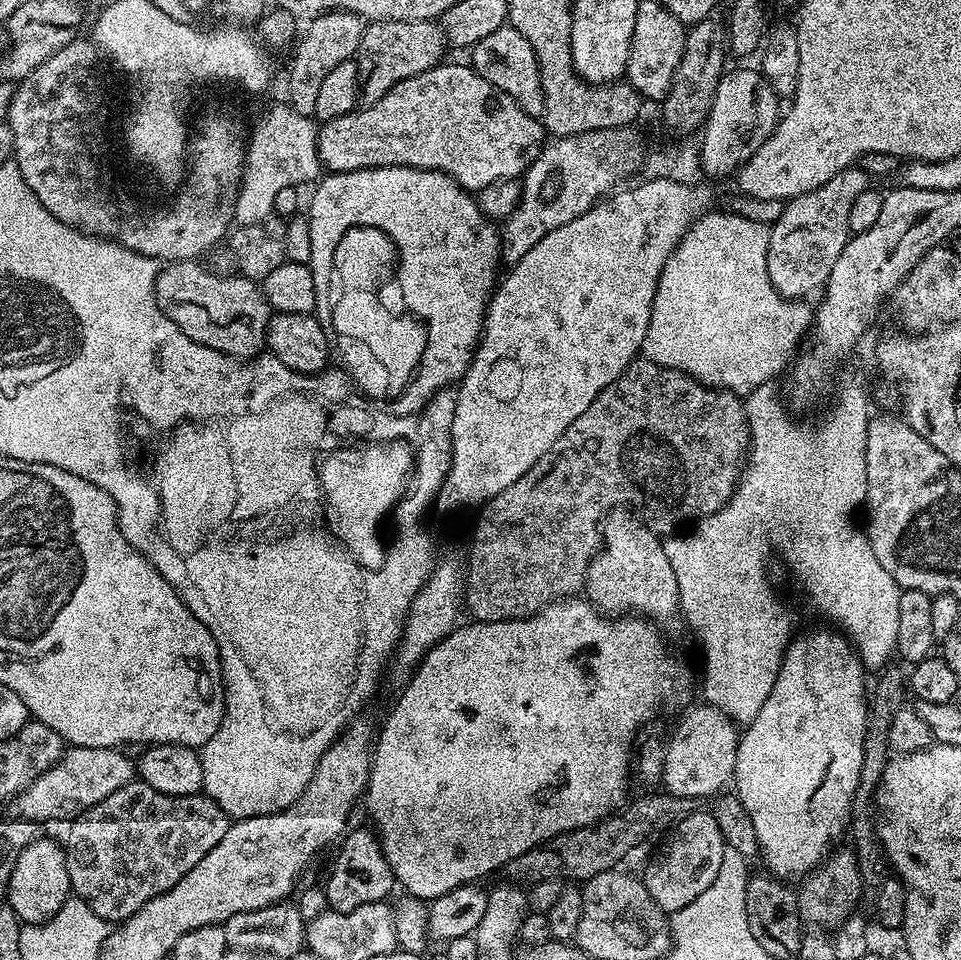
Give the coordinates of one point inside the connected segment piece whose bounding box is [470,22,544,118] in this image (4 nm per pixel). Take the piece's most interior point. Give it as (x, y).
(505, 59)

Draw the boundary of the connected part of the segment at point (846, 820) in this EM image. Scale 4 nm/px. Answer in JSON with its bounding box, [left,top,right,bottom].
[734,630,869,882]

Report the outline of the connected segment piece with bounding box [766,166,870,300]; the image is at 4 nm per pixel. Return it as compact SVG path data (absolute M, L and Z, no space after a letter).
M849 166L842 169L837 176L827 180L822 186L818 186L818 190L810 190L785 203L782 216L771 225L768 234L768 257L766 258L768 277L779 296L799 300L808 298L815 288L816 291L823 289L824 283L830 278L830 270L834 270L834 262L838 262L838 254L842 254L850 235L848 231L850 202L854 202L854 198L865 192L869 186L868 173L859 166Z

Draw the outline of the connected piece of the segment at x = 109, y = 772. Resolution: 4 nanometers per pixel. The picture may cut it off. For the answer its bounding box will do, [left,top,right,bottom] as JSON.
[11,747,134,822]

